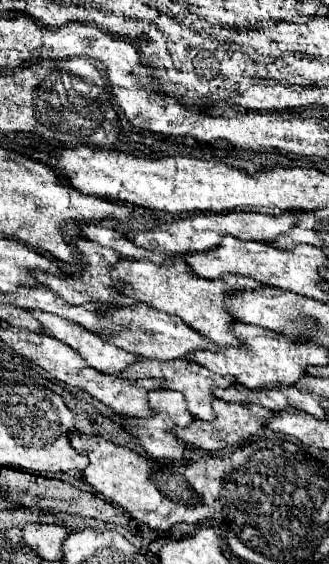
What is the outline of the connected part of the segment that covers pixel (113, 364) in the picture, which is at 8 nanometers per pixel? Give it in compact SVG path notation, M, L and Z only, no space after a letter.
M31 311L31 313L35 319L43 323L47 335L81 351L81 355L85 355L85 361L99 371L123 373L129 365L133 365L139 359L139 355L115 347L103 335L87 331L85 327L81 327L71 319L63 319L59 315L43 313L43 311Z

